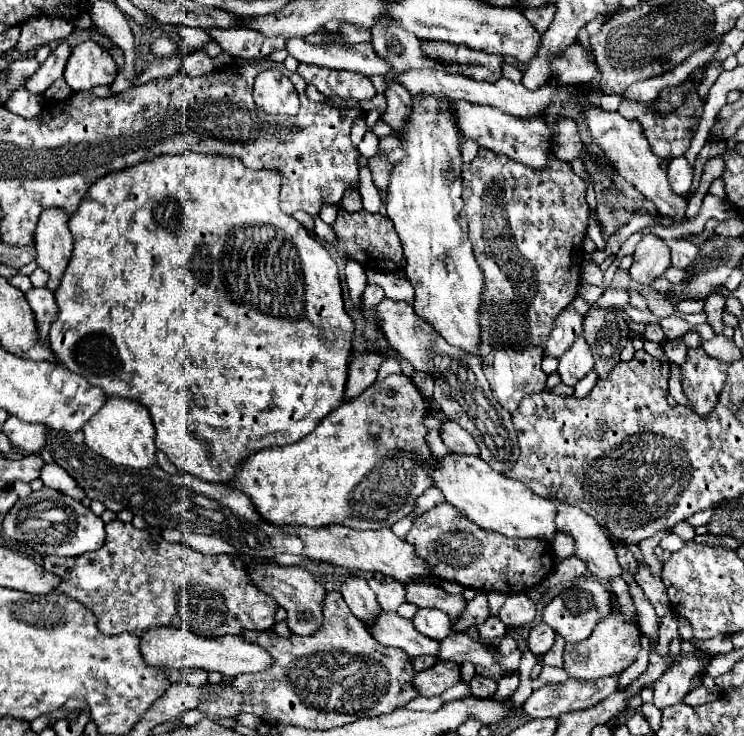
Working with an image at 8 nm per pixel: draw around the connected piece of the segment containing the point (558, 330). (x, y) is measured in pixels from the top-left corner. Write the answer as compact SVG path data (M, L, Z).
M568 306L566 310L562 310L558 314L554 326L552 326L548 342L544 346L544 354L560 358L572 346L572 342L580 336L580 332L582 332L582 320L584 318L572 306Z

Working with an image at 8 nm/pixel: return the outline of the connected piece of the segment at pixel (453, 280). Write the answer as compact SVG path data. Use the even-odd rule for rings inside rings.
M412 96L414 98L414 112L406 126L406 134L402 138L402 148L408 156L396 164L392 172L392 180L388 186L388 216L392 218L396 232L404 246L406 256L406 276L412 282L416 296L414 296L414 310L416 314L426 320L438 334L446 338L448 344L468 350L468 354L480 356L480 302L484 292L484 272L480 270L472 244L468 240L466 222L458 216L462 208L462 188L460 188L460 134L456 130L456 120L450 114L448 98L446 96Z

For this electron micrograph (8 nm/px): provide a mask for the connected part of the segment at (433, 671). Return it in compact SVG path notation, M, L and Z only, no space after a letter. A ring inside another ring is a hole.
M436 662L432 668L416 672L412 684L420 696L440 696L460 680L460 666L454 662Z

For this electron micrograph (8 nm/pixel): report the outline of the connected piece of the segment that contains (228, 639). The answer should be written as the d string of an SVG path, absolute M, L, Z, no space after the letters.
M156 626L144 634L140 634L140 652L148 666L160 668L188 668L188 670L216 670L228 678L246 672L260 672L272 664L272 658L266 650L256 644L246 642L242 636L218 636L218 638L202 638L190 630L174 628L174 626Z

